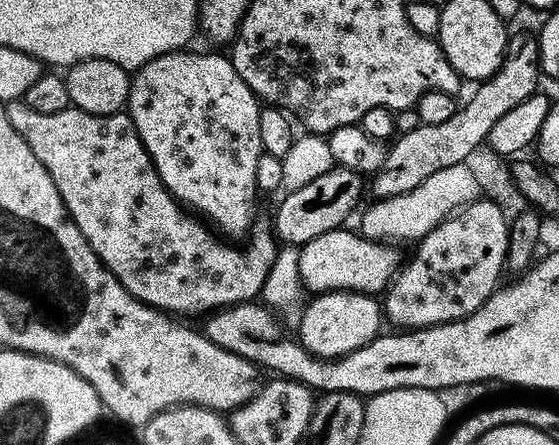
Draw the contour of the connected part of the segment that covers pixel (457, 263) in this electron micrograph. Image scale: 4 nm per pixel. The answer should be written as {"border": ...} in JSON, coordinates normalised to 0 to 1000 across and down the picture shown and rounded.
{"border":[[[852,443],[814,481],[784,501],[758,537],[741,548],[742,566],[735,584],[723,589],[708,609],[699,643],[689,656],[689,717],[707,739],[741,739],[773,735],[791,726],[809,726],[846,706],[894,643],[893,625],[903,618],[907,598],[907,553],[914,530],[911,503],[896,483],[891,461],[880,445]]]}

